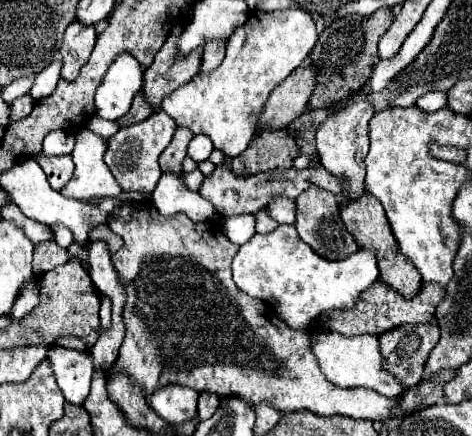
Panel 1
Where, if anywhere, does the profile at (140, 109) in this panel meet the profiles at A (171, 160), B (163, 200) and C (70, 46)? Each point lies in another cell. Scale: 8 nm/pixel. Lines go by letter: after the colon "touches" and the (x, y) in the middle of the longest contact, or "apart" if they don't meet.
A: apart
B: apart
C: apart

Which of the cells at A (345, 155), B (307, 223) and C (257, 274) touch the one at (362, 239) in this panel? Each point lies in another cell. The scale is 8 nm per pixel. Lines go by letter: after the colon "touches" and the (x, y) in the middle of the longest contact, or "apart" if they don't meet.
A: touches (355, 200)
B: touches (346, 228)
C: touches (375, 258)

